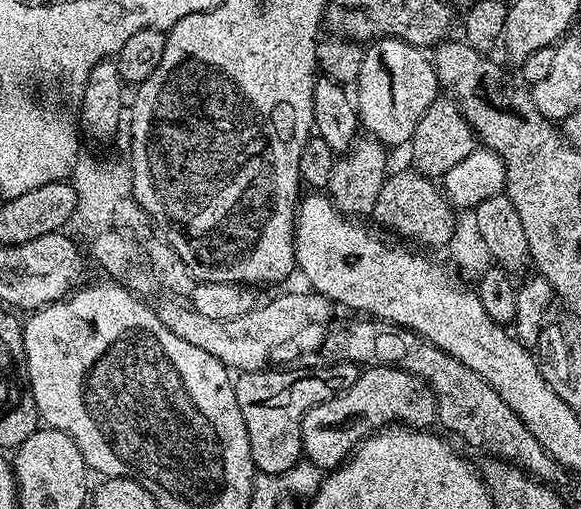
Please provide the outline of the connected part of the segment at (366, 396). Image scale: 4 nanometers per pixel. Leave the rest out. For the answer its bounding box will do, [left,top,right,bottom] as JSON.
[301,367,438,469]

